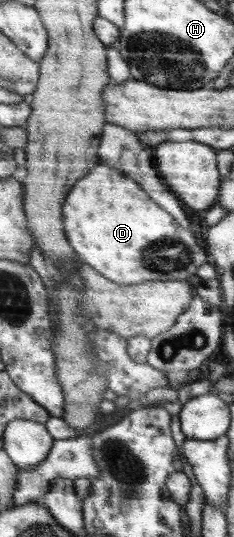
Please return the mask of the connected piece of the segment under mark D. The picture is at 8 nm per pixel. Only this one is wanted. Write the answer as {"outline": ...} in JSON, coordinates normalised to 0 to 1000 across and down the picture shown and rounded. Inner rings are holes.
{"outline":[[[423,302],[393,317],[380,328],[363,328],[363,335],[346,335],[346,343],[329,343],[329,350],[308,350],[312,358],[291,359],[269,391],[278,432],[295,432],[295,454],[329,462],[325,473],[342,486],[513,531],[620,523],[803,523],[842,507],[842,499],[885,488],[876,469],[842,458],[808,430],[748,421],[735,399],[662,380],[585,339],[440,302]]]}

